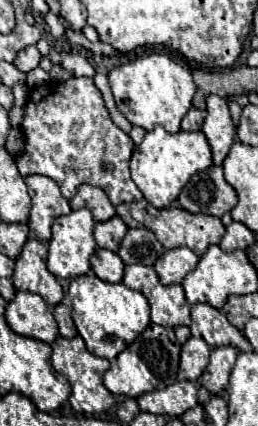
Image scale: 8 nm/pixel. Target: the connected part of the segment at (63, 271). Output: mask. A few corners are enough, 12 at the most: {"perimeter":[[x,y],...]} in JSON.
{"perimeter":[[87,208],[53,224],[47,268],[57,278],[91,270],[95,220]]}

